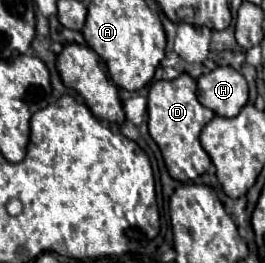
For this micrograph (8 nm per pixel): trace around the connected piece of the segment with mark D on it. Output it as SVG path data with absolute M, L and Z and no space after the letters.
M181 74L175 80L159 80L151 84L147 100L149 100L147 102L149 134L157 142L163 160L167 162L165 166L171 178L179 182L187 182L205 174L211 166L211 158L207 156L207 152L199 142L199 132L215 114L203 104L199 104L195 80L189 74Z

